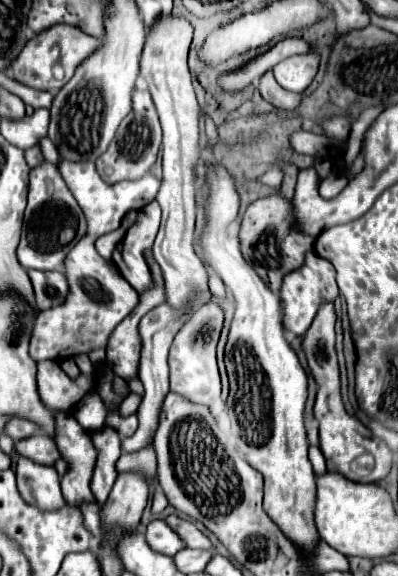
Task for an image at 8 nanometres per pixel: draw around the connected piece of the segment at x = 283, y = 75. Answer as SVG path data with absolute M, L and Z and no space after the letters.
M312 49L312 53L308 55L294 55L290 59L280 61L274 67L274 77L280 87L294 93L302 93L312 83L316 71L318 71L318 53L316 49Z

